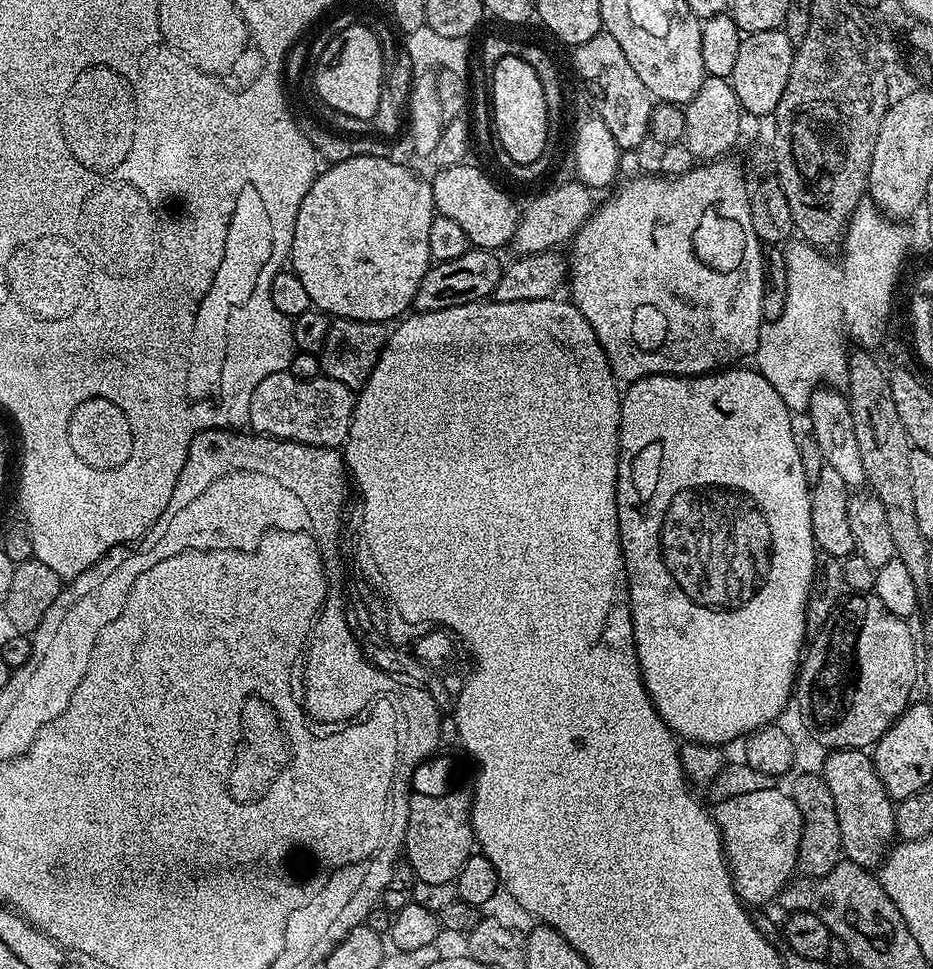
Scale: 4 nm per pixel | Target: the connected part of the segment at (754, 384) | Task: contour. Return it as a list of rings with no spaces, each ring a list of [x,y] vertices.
[[[728,366],[703,376],[647,376],[631,381],[623,389],[620,402],[616,505],[620,549],[628,571],[628,593],[640,677],[644,679],[656,713],[664,719],[671,732],[688,742],[717,746],[725,746],[731,740],[739,741],[749,732],[779,721],[780,711],[793,699],[802,663],[802,649],[806,644],[806,598],[818,555],[810,526],[812,493],[802,470],[798,432],[792,429],[793,413],[788,411],[786,402],[778,398],[778,390],[766,382],[759,370],[752,366],[740,367],[744,366]]]

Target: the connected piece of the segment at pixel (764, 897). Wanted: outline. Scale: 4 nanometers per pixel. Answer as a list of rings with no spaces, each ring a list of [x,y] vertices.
[[[775,787],[754,790],[754,794],[738,794],[719,801],[714,808],[732,885],[741,901],[748,906],[768,904],[771,900],[773,903],[798,868],[796,859],[802,838],[802,814],[798,814],[798,806],[794,806],[791,795],[780,791]]]

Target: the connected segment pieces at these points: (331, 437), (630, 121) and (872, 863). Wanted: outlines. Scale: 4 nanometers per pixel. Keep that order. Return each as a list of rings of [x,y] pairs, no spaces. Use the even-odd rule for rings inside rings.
[[[285,370],[262,378],[262,382],[254,386],[246,424],[252,427],[249,429],[253,433],[271,436],[273,440],[293,440],[319,448],[339,449],[348,430],[353,403],[353,389],[342,382],[323,374],[300,380],[291,371]]]
[[[606,31],[600,33],[590,42],[575,45],[570,52],[570,64],[575,75],[588,90],[591,103],[600,112],[602,120],[610,128],[614,141],[622,150],[636,150],[640,143],[649,139],[650,114],[654,107],[654,97],[642,86],[642,78],[632,69],[626,53],[614,38]]]
[[[838,748],[827,753],[822,775],[838,813],[841,853],[852,863],[872,870],[883,861],[896,836],[894,801],[876,774],[871,755],[859,748]]]

